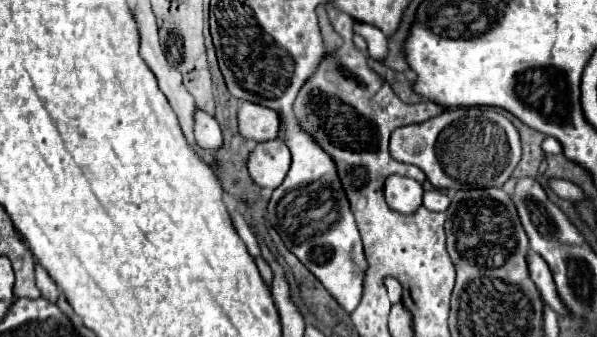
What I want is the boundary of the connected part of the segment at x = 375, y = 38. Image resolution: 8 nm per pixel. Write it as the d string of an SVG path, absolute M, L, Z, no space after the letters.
M355 22L353 30L367 40L367 54L369 54L369 58L373 58L377 62L383 62L387 58L387 36L379 28L375 28L371 24Z

